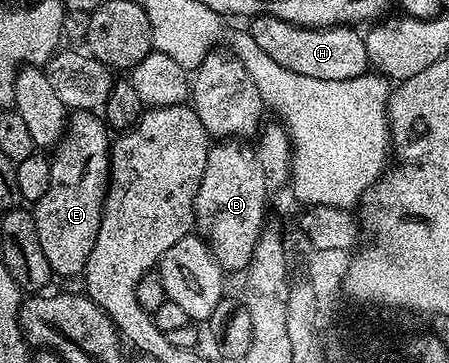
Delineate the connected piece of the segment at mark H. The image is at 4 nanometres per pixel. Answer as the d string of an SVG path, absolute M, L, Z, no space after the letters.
M254 16L248 21L247 31L251 34L251 38L255 38L255 43L259 45L259 50L263 50L263 54L268 54L274 62L279 62L279 66L283 66L283 70L303 74L307 78L324 78L326 82L343 82L345 78L364 76L371 68L367 58L364 35L353 26L304 28L298 24L277 20L274 16Z

